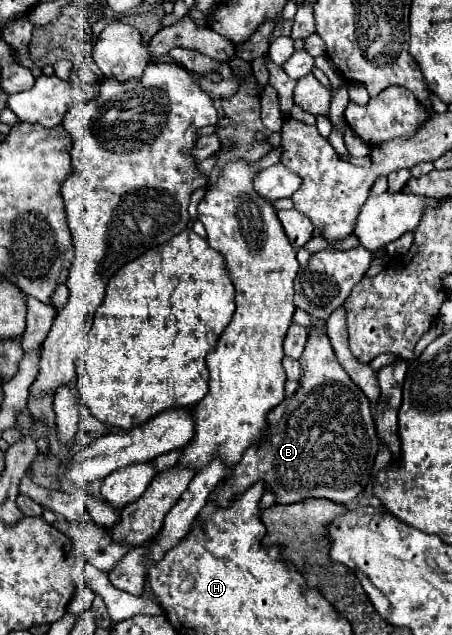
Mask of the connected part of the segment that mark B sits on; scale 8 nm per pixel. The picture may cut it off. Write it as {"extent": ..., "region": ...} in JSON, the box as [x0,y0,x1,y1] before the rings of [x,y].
{"extent":[210,321,380,507],"region":[[[316,321],[310,327],[310,335],[308,335],[304,353],[300,357],[300,365],[302,365],[302,377],[300,377],[298,391],[286,397],[280,403],[280,407],[274,407],[268,415],[270,431],[272,431],[270,441],[266,445],[254,445],[252,449],[248,449],[242,461],[234,467],[232,475],[224,481],[224,485],[218,491],[210,493],[210,499],[216,499],[220,507],[228,507],[236,495],[240,495],[256,481],[266,481],[266,489],[274,491],[278,497],[278,503],[284,503],[284,505],[304,501],[310,497],[330,499],[340,505],[352,505],[368,485],[370,469],[374,465],[374,457],[380,447],[376,427],[374,427],[374,417],[372,417],[372,403],[352,383],[344,367],[338,363],[338,357],[326,333],[326,321]]]}

